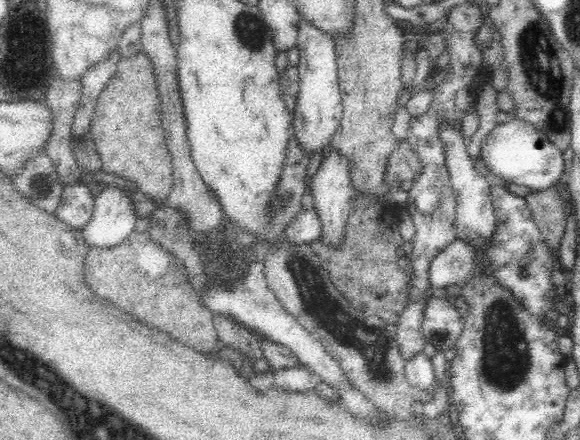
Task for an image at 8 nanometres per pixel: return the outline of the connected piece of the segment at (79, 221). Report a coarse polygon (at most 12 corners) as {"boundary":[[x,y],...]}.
{"boundary":[[82,181],[66,185],[55,216],[74,230],[92,217],[95,196]]}

